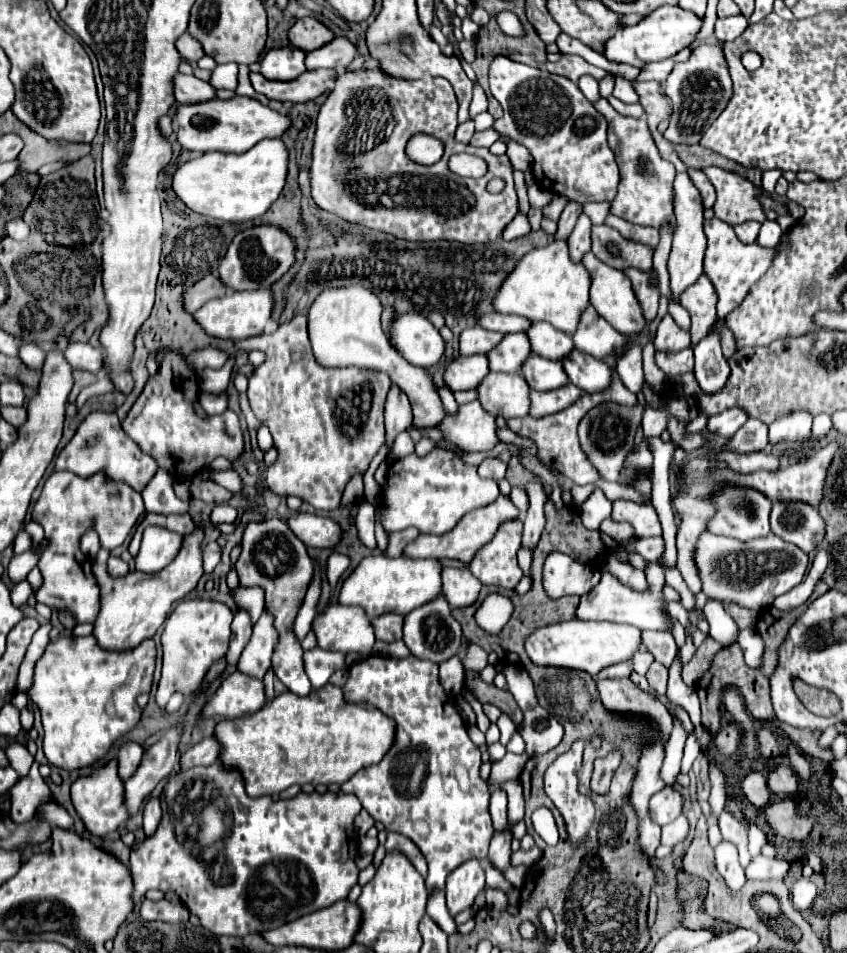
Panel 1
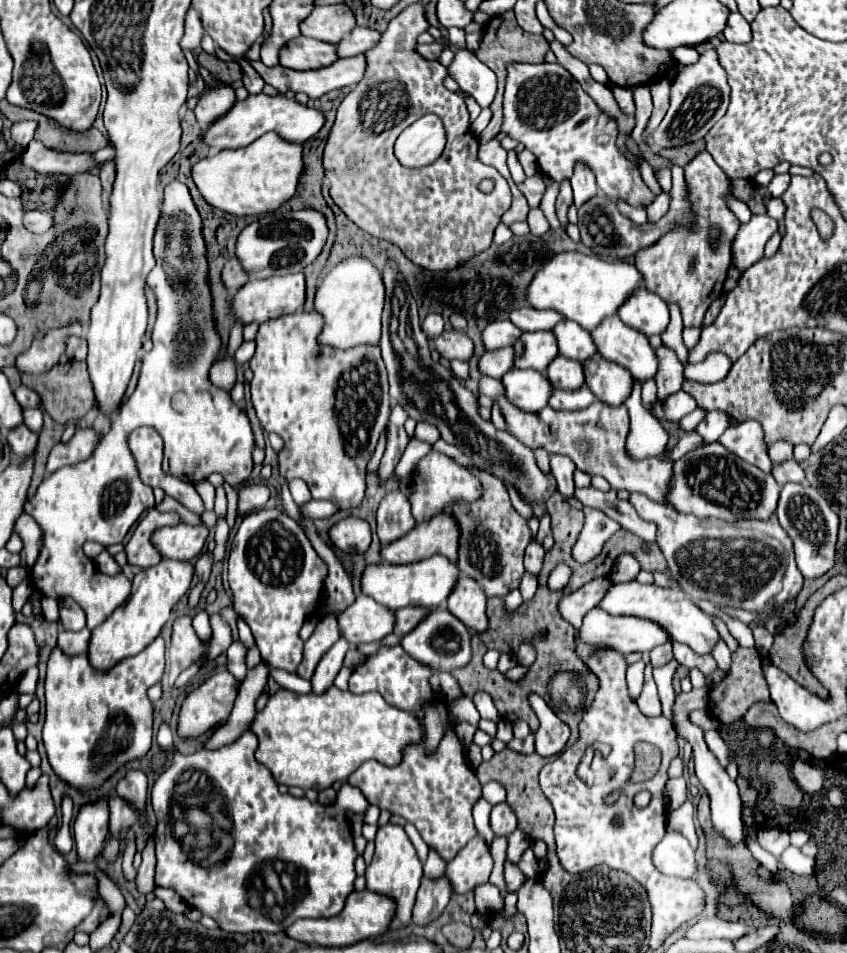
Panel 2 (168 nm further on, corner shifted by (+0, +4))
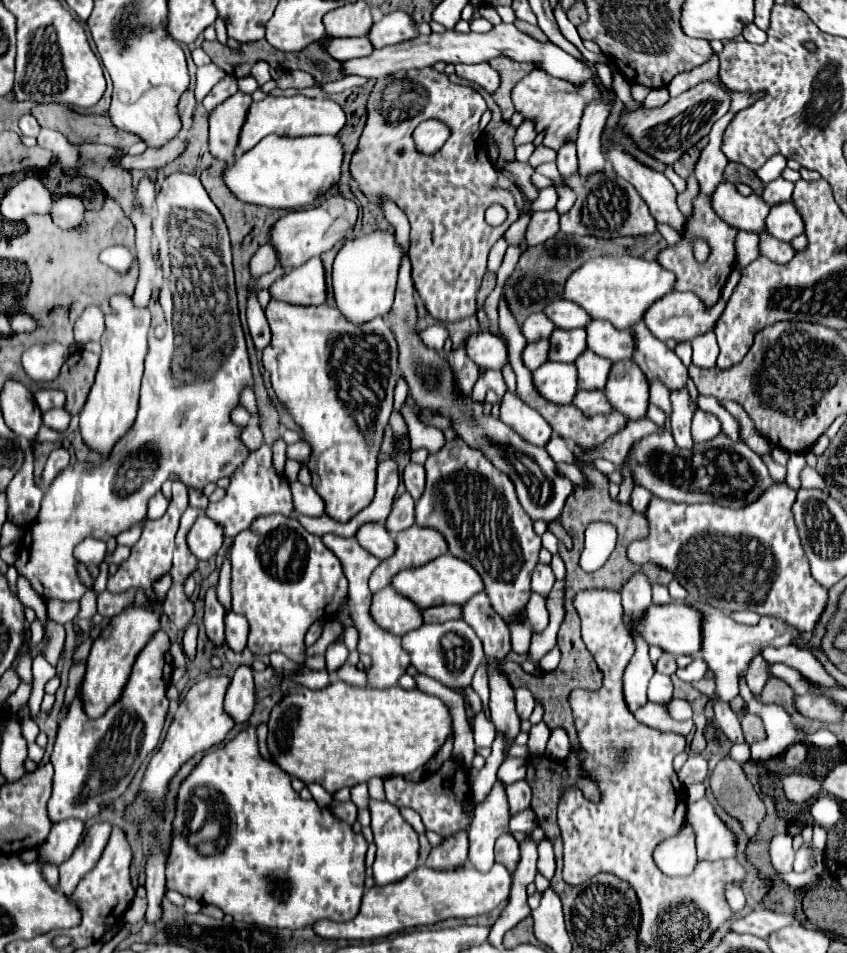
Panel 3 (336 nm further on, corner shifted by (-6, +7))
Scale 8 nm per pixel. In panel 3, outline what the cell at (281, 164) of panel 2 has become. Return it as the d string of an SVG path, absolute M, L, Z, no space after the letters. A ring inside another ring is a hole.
M268 135L244 155L234 157L234 161L228 163L222 171L222 181L232 191L232 195L244 203L272 209L300 209L310 205L340 179L340 165L342 145L332 135Z

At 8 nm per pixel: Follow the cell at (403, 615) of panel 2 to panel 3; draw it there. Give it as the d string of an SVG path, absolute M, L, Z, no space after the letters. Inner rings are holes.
M434 605L422 609L424 623L444 623L450 619L460 619L460 605Z

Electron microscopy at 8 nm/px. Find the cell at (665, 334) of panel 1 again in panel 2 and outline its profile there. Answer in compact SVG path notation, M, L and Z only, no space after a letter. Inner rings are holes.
M660 346L656 348L656 354L658 354L658 360L660 360L660 368L658 368L658 376L654 378L656 380L656 386L658 386L658 398L668 398L670 394L676 394L684 382L684 366L678 362L676 354L666 348L666 346Z

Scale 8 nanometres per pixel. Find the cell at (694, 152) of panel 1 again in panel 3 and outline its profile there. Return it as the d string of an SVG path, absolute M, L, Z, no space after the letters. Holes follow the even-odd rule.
M708 136L703 137L700 143L696 143L694 147L690 147L690 149L684 153L684 157L682 157L680 161L674 163L674 169L678 171L678 175L680 175L682 179L686 179L686 177L692 173L696 161L698 161L698 155L700 155L700 151L708 144L708 141Z

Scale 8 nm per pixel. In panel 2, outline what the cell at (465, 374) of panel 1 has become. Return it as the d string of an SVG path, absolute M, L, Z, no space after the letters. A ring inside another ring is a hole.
M512 346L490 350L480 360L480 370L492 378L502 378L502 374L510 372L512 368L514 368L514 348Z

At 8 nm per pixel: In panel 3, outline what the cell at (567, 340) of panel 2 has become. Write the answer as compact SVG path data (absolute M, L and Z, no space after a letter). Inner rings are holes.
M590 321L586 327L586 345L596 355L608 359L608 361L620 361L630 359L634 351L634 339L628 329L618 331L608 321Z

